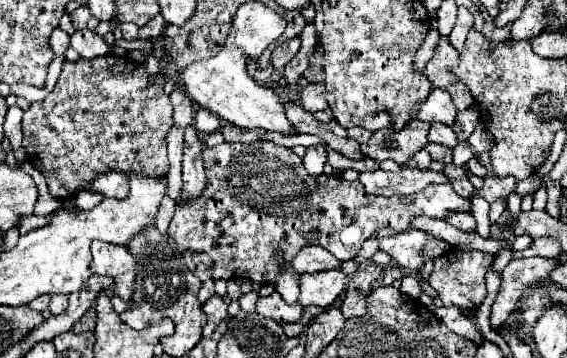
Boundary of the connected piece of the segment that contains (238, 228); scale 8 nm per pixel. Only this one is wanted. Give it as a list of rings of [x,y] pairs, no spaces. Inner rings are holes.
[[[225,142],[221,146],[207,146],[203,150],[205,160],[205,172],[207,172],[207,186],[203,194],[193,200],[191,204],[185,204],[175,210],[175,216],[169,224],[167,234],[175,240],[179,252],[193,250],[193,252],[205,252],[213,258],[213,278],[247,278],[249,282],[259,284],[271,284],[287,304],[299,302],[299,274],[293,272],[291,260],[297,256],[297,252],[303,246],[319,244],[325,246],[335,258],[339,260],[351,260],[361,250],[361,244],[381,228],[391,228],[395,232],[403,232],[411,226],[411,220],[415,216],[431,216],[431,218],[443,218],[447,212],[471,212],[469,198],[463,198],[455,194],[451,188],[451,182],[447,184],[431,184],[423,192],[411,194],[411,196],[373,196],[363,190],[363,184],[359,180],[347,182],[339,176],[311,176],[303,168],[303,160],[285,146],[277,146],[273,142],[251,142],[251,144],[231,144]],[[281,248],[285,264],[283,268],[273,260],[273,250]]]

